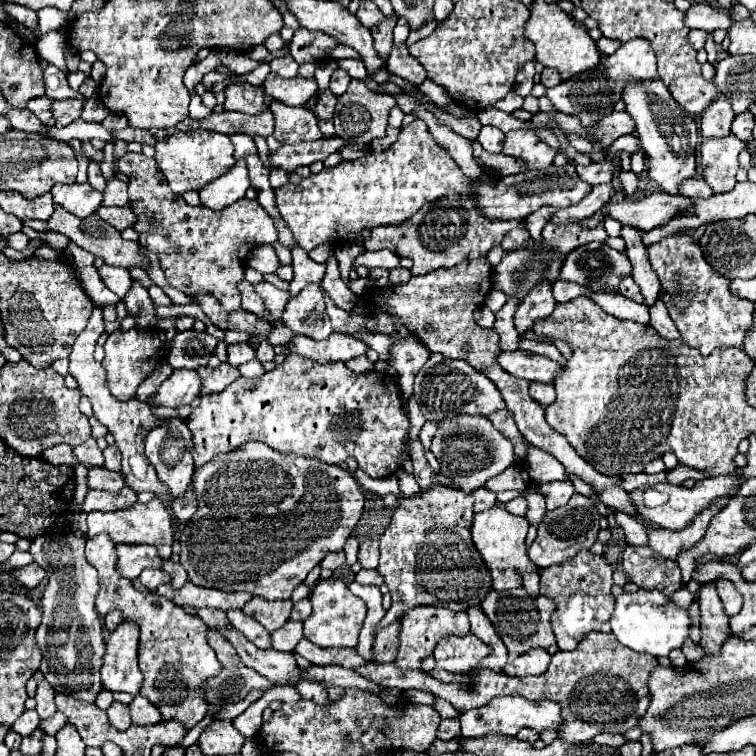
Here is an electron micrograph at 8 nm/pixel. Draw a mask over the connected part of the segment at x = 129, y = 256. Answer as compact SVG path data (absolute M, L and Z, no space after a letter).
M56 207L54 213L52 213L52 217L48 219L44 231L54 231L54 233L66 235L70 241L74 241L84 251L92 253L94 257L102 257L108 265L126 267L126 269L132 267L132 265L138 265L138 267L144 267L146 265L146 259L140 255L140 245L136 241L122 239L122 235L112 225L108 225L106 221L102 221L98 215L92 215L88 219L80 219L80 217L72 215L72 213L68 213L66 209Z

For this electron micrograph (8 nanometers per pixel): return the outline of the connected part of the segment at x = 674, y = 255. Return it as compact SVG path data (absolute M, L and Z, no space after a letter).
M672 235L650 245L650 265L660 279L660 301L668 307L672 321L682 333L682 341L708 356L716 348L741 348L752 327L754 303L730 293L730 279L718 275L702 255L698 241L690 235Z

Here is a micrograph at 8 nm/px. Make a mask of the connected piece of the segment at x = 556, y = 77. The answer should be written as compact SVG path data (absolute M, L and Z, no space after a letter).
M546 67L546 69L542 71L542 81L540 81L540 83L542 83L544 87L556 87L556 85L560 85L560 81L562 81L562 79L560 79L560 73L558 73L556 69L548 69L548 67Z

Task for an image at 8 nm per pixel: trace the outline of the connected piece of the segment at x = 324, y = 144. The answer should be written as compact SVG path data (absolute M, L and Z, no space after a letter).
M318 139L310 143L296 143L288 145L282 143L276 151L270 151L270 165L294 171L300 165L312 165L314 161L324 161L330 153L336 153L342 147L344 139Z

